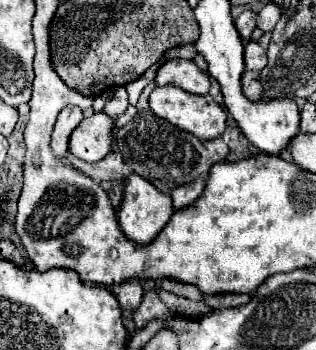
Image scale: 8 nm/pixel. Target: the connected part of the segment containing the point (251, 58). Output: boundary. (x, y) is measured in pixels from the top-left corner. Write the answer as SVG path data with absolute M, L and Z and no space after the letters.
M250 40L246 46L244 46L244 62L246 62L246 70L262 70L266 66L266 50Z

